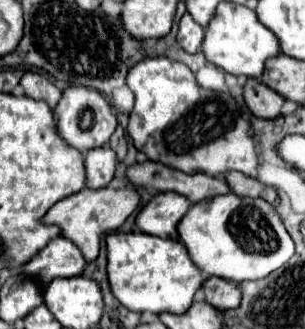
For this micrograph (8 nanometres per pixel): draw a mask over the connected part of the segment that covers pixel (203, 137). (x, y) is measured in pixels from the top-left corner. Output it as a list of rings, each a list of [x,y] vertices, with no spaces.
[[[168,57],[144,59],[130,69],[126,85],[134,93],[128,135],[134,147],[148,159],[162,161],[186,173],[216,177],[226,171],[240,171],[248,177],[256,177],[258,151],[248,135],[250,123],[240,117],[236,101],[198,87],[194,73],[184,63]]]

